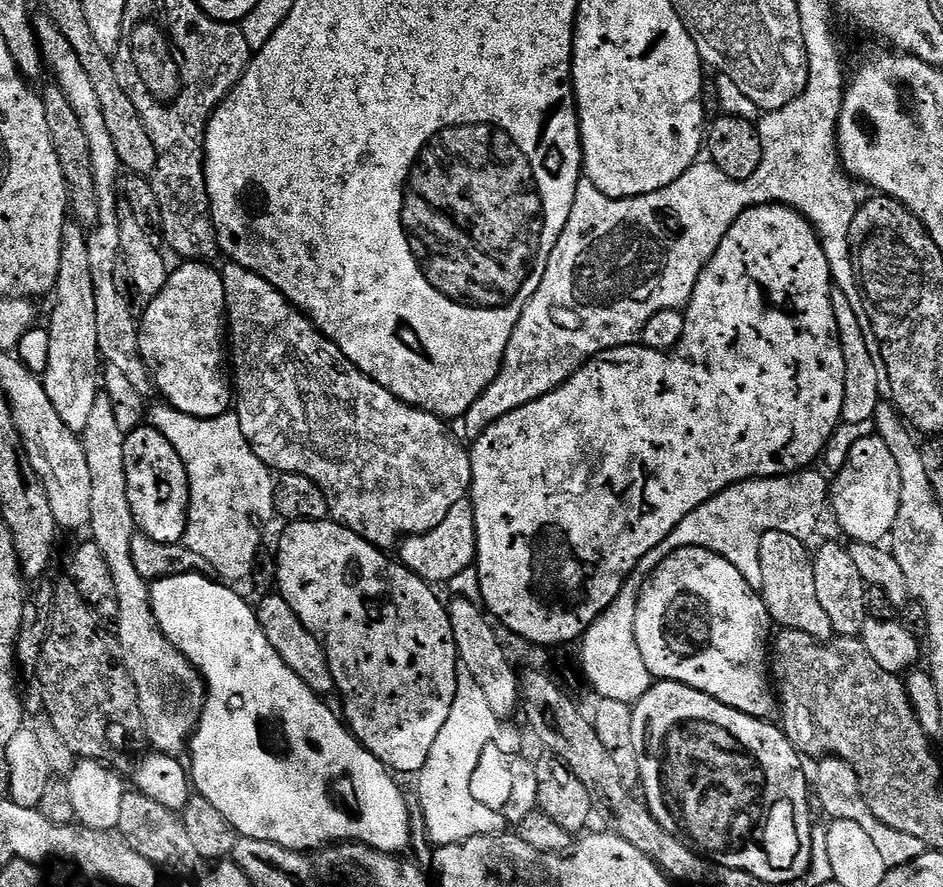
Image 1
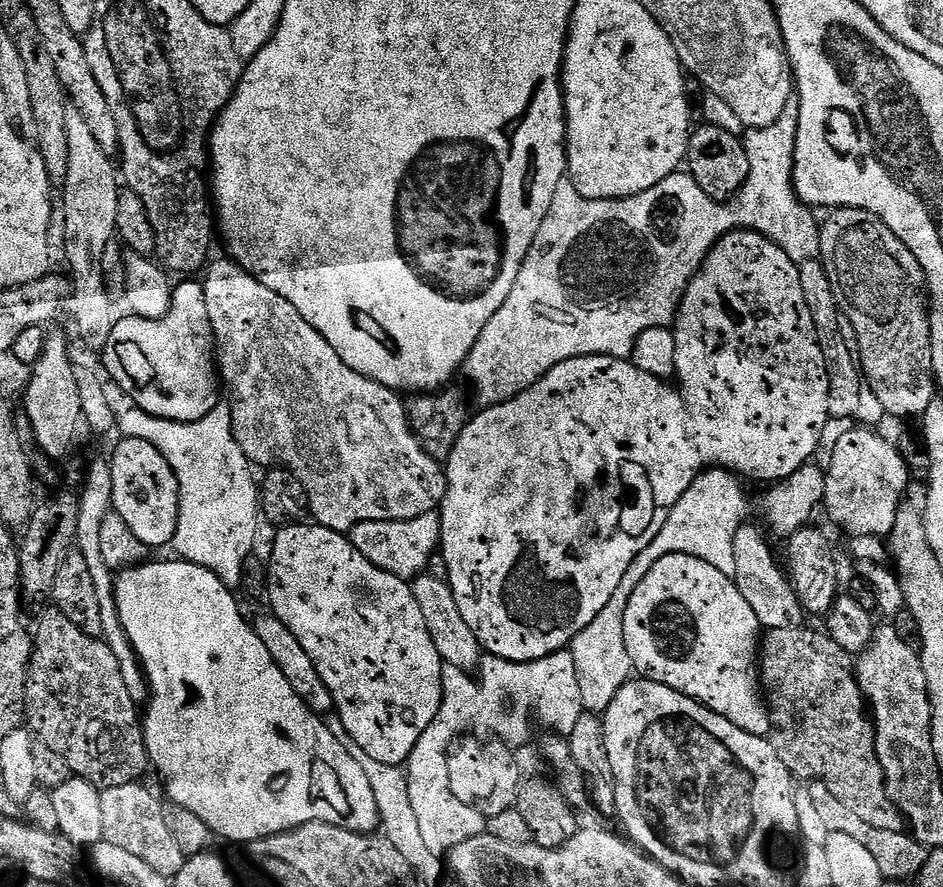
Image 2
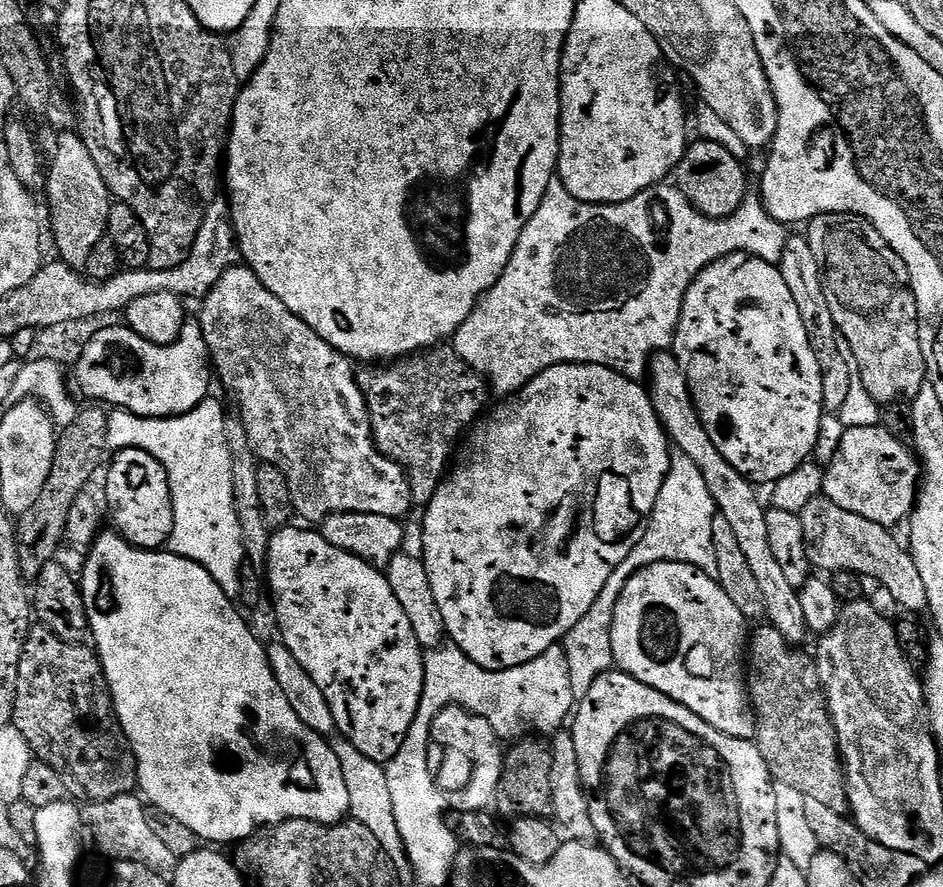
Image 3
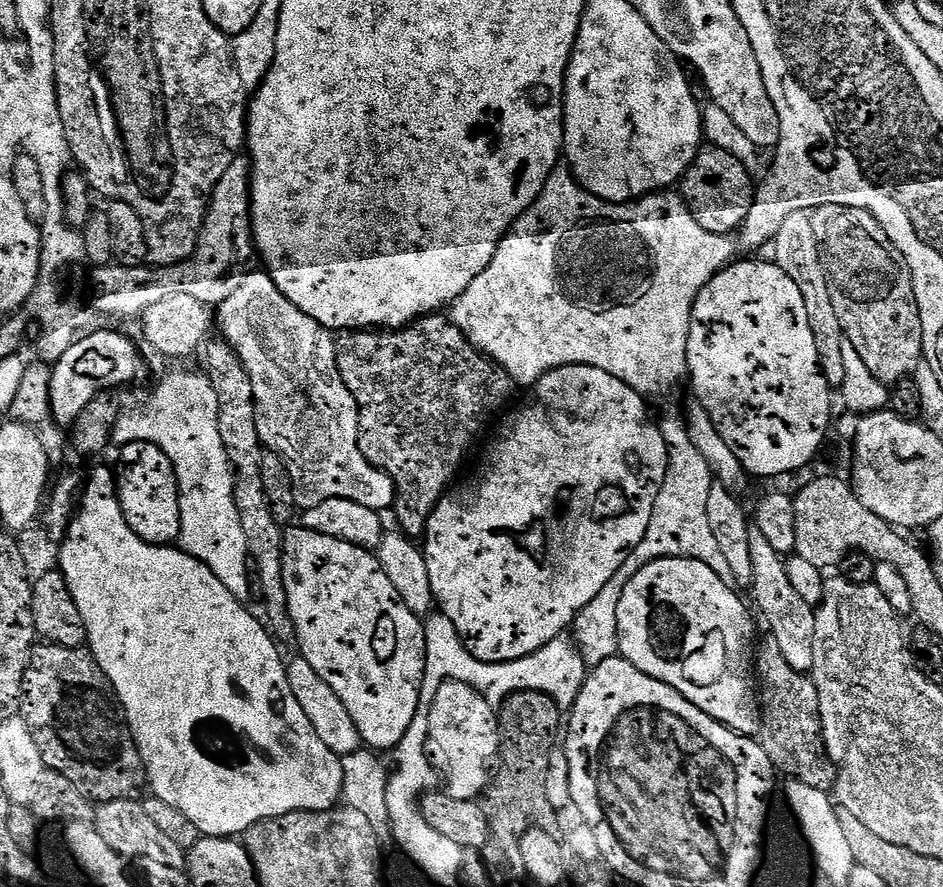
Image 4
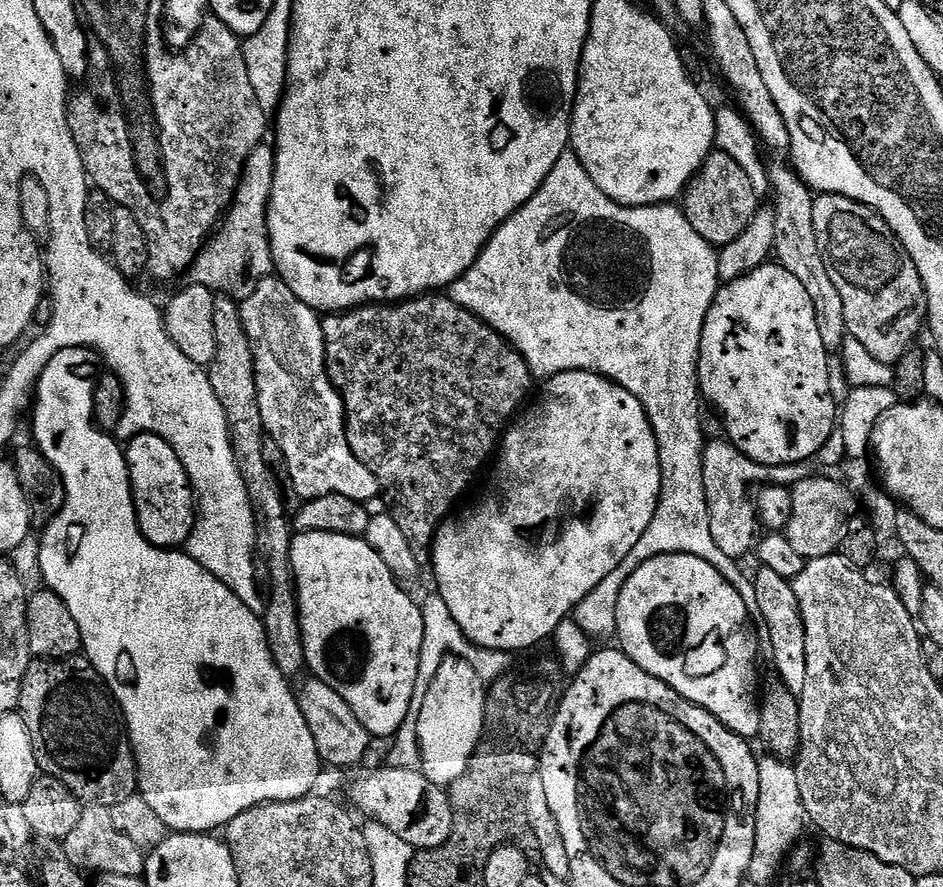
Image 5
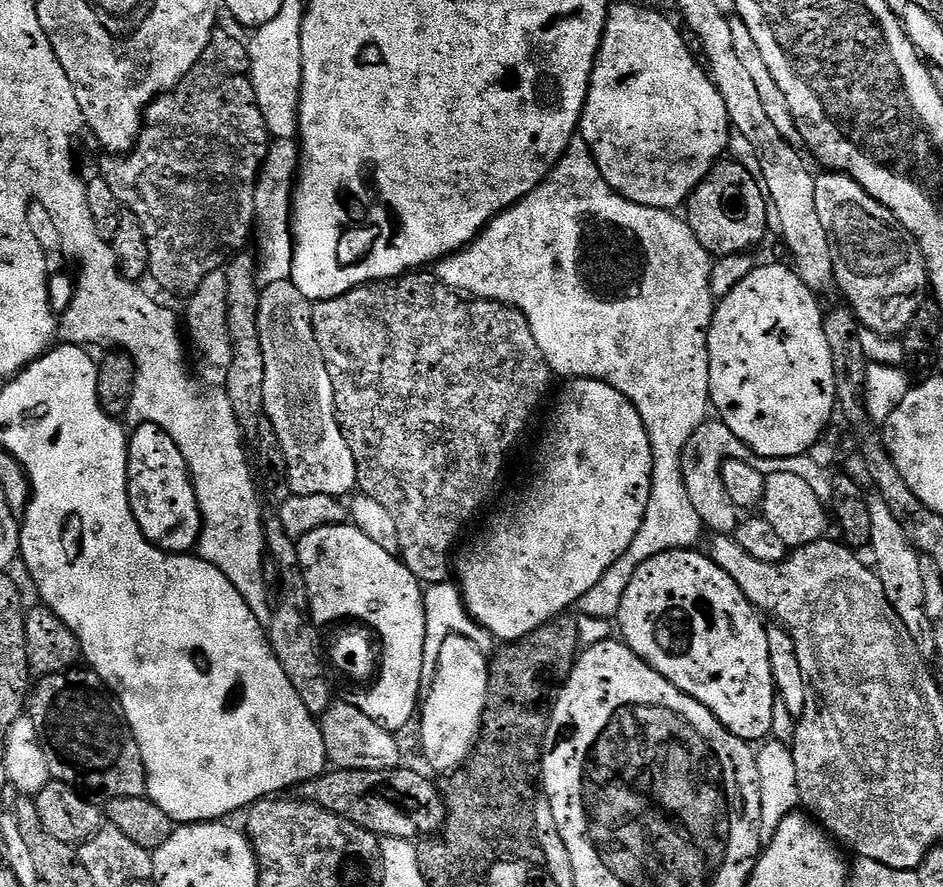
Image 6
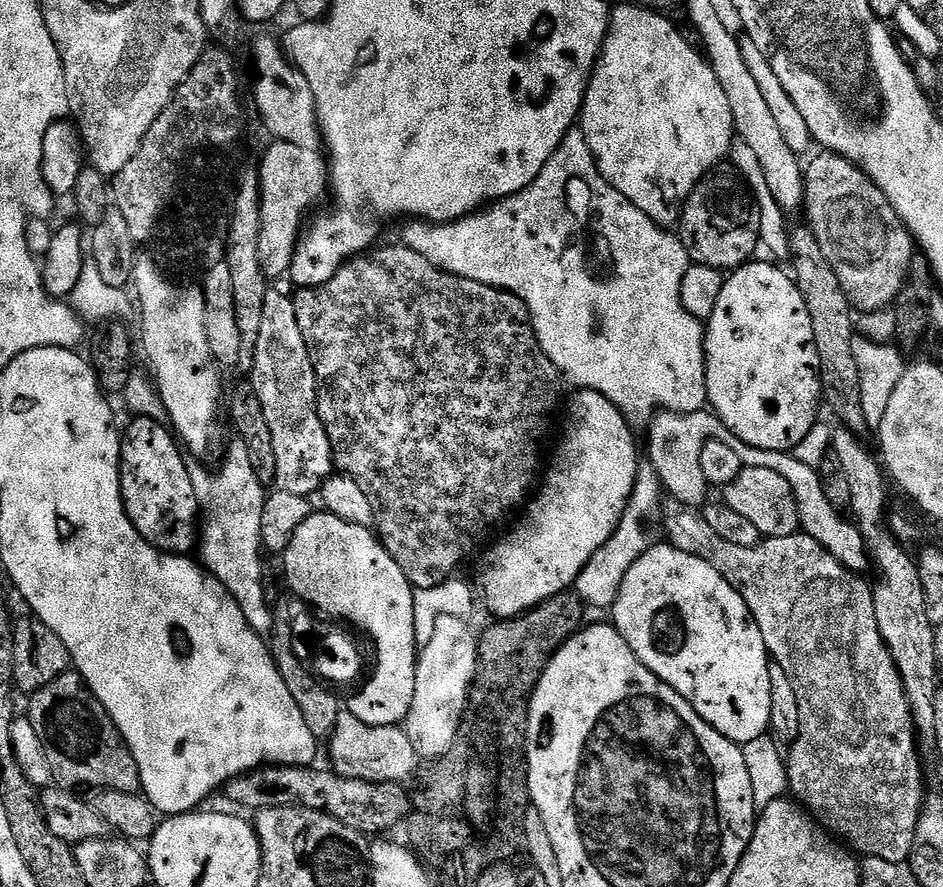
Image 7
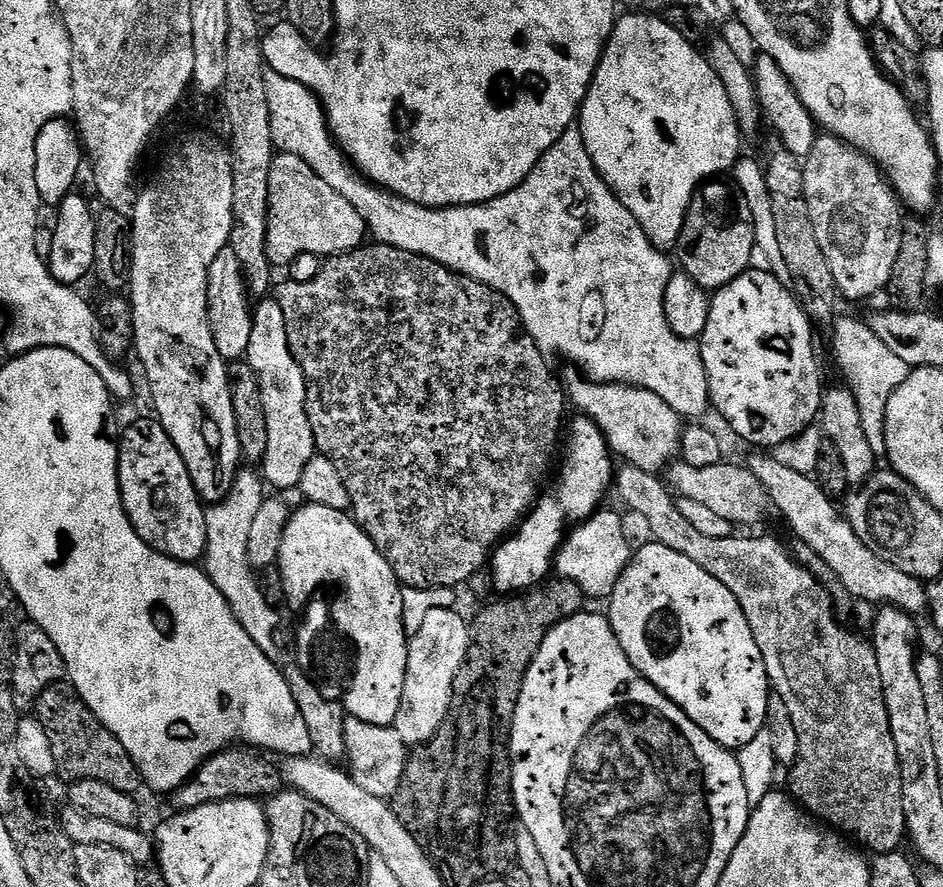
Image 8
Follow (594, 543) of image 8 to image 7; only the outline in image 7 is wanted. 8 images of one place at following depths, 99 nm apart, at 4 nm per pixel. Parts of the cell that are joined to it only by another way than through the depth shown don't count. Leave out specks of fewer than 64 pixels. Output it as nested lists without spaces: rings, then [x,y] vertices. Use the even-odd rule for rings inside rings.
[[[644,466],[639,469],[636,489],[632,492],[632,497],[628,503],[627,510],[624,511],[620,525],[617,526],[614,535],[609,538],[604,548],[600,548],[594,558],[582,570],[582,574],[574,585],[575,595],[584,601],[589,609],[604,608],[611,609],[616,602],[616,595],[622,586],[622,578],[642,558],[642,554],[650,547],[648,532],[644,529],[644,519],[647,516],[655,517],[662,507],[662,485],[656,479],[656,471],[651,466]]]

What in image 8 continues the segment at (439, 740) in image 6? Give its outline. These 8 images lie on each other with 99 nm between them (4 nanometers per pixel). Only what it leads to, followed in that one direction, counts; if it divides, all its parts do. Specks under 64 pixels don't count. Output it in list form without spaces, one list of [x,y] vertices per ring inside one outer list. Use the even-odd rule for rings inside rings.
[[[451,608],[430,610],[418,634],[408,642],[406,662],[406,686],[402,686],[402,706],[398,706],[395,728],[402,742],[409,746],[424,744],[424,738],[435,732],[448,705],[448,694],[457,689],[468,653],[469,621]]]

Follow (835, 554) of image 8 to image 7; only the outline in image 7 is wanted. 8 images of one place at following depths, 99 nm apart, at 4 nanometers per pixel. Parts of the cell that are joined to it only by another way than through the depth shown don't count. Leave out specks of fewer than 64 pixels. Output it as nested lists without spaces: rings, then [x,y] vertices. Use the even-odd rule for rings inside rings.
[[[741,440],[733,443],[733,450],[737,458],[741,459],[743,467],[778,470],[782,474],[782,478],[786,478],[786,482],[790,482],[790,490],[794,494],[798,506],[803,535],[814,538],[814,542],[821,544],[846,570],[857,574],[869,571],[870,557],[863,534],[851,519],[845,518],[830,506],[829,499],[823,494],[822,482],[817,469],[806,466],[806,462],[798,462],[798,458],[792,452],[762,450],[758,446],[750,446]]]

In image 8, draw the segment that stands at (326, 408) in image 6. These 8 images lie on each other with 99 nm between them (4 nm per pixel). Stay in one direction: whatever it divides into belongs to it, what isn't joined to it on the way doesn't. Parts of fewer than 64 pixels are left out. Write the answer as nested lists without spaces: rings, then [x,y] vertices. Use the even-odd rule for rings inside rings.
[[[264,298],[255,305],[246,362],[258,374],[262,402],[266,406],[266,458],[262,465],[263,479],[271,487],[273,484],[274,487],[280,488],[279,490],[299,489],[302,470],[306,470],[313,456],[317,455],[316,439],[314,430],[310,430],[310,418],[306,414],[306,378],[302,374],[302,366],[298,366],[288,345],[286,318],[282,314],[279,299]]]

